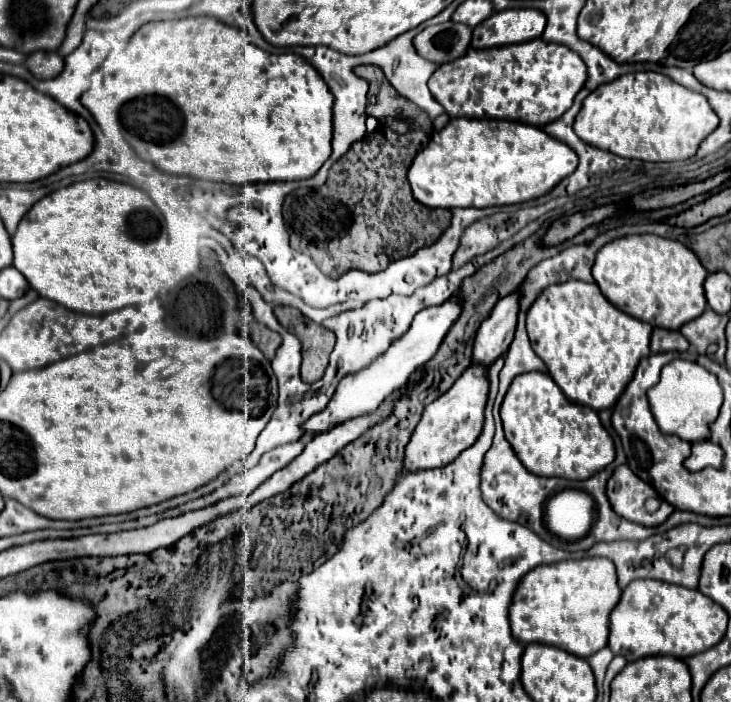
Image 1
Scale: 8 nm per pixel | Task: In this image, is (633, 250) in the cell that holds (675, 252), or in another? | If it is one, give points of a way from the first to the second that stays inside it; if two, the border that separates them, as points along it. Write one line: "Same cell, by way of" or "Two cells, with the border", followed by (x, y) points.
Same cell, by way of (675, 249), (650, 240)

